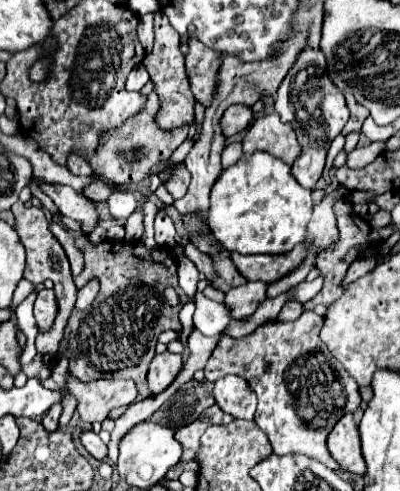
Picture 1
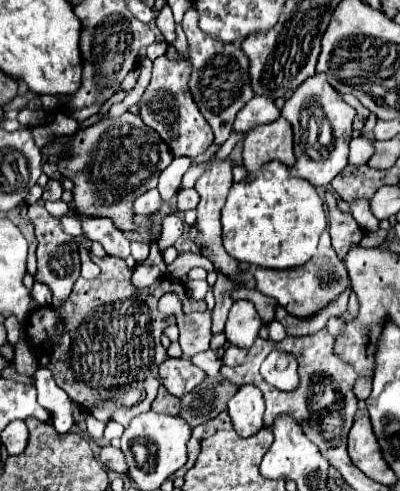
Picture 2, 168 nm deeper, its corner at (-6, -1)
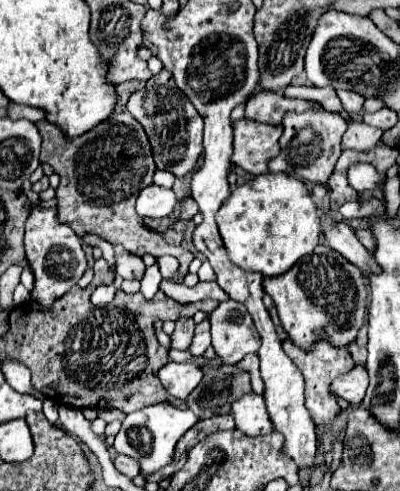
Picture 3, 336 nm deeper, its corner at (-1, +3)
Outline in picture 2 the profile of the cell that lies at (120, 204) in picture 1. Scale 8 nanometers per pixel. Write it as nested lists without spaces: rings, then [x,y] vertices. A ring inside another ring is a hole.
[[[148,190],[146,194],[142,194],[136,202],[134,202],[134,212],[140,214],[140,216],[150,216],[150,214],[156,214],[162,206],[162,196],[158,190]]]

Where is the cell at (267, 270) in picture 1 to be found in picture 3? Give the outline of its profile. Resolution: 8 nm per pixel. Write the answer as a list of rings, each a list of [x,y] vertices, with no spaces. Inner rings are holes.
[[[319,244],[313,254],[303,256],[287,274],[279,274],[279,278],[263,278],[263,288],[275,302],[281,326],[297,346],[307,348],[317,338],[329,338],[335,346],[355,342],[365,318],[369,292],[361,270],[329,246]]]

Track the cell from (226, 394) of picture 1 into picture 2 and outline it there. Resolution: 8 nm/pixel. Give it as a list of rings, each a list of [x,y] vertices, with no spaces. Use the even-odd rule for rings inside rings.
[[[240,386],[238,394],[228,402],[228,414],[242,438],[254,436],[264,428],[264,398],[260,390],[256,386]]]

